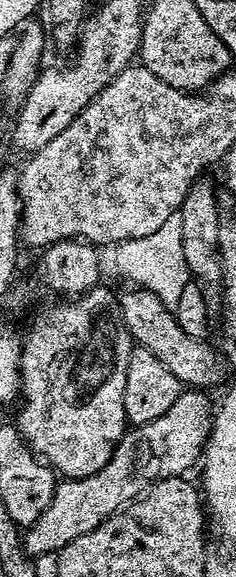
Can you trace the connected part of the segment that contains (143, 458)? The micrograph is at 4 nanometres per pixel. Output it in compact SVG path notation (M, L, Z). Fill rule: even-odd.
M201 389L182 390L175 405L171 405L163 417L155 417L155 421L126 430L113 451L111 461L99 473L58 482L51 505L47 505L43 517L24 532L26 554L30 557L52 556L75 541L75 537L91 533L91 529L141 498L154 483L189 473L185 471L191 470L193 462L202 458L215 414L214 408L209 408L209 399L205 395L208 394Z

